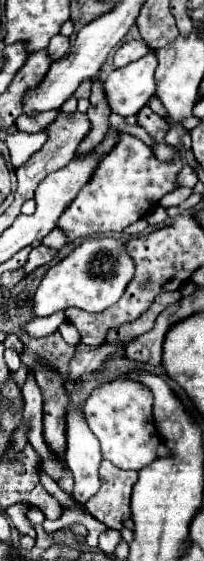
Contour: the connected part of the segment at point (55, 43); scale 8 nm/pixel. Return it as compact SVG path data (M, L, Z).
M56 35L48 45L48 53L52 55L54 61L62 59L68 53L68 49L70 49L70 43L68 43L68 37L64 37L64 35Z

